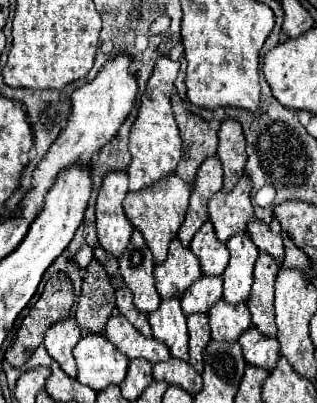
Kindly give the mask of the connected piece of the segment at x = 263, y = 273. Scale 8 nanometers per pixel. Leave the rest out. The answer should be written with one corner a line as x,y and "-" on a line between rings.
260,253
256,267
254,267
254,285
250,293
250,301
246,303
254,321
254,327
264,337
276,337
276,323
274,323
274,281
278,275
278,263

